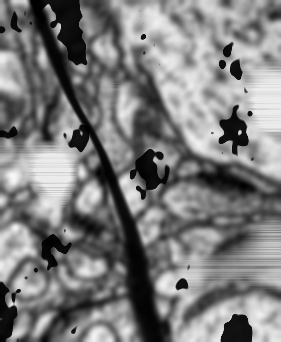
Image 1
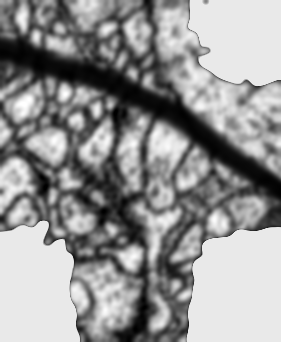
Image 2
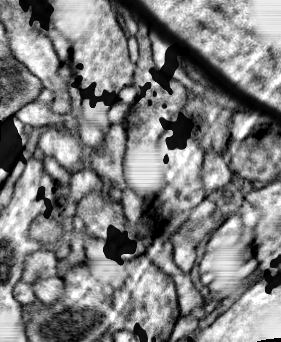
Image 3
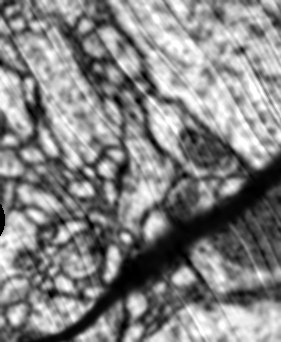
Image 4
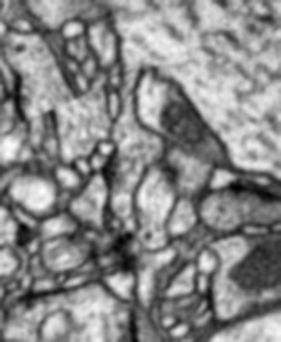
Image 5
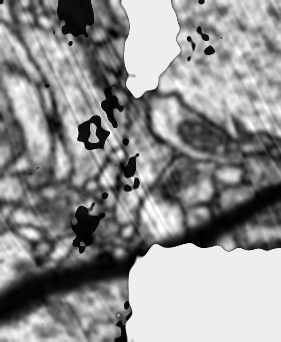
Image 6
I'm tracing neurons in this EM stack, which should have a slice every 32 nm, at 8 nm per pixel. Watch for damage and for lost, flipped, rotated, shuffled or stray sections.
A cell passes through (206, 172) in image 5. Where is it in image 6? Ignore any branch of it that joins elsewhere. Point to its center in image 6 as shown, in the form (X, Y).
(191, 183)

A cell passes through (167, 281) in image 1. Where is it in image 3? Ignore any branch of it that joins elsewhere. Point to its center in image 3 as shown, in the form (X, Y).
(250, 215)

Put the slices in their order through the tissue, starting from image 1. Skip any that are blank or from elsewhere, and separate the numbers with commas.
1, 2, 5, 3, 4, 6

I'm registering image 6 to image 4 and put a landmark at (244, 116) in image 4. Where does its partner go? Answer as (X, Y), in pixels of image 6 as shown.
(232, 72)

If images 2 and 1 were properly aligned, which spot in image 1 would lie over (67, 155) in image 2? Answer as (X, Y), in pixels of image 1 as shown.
(64, 212)

